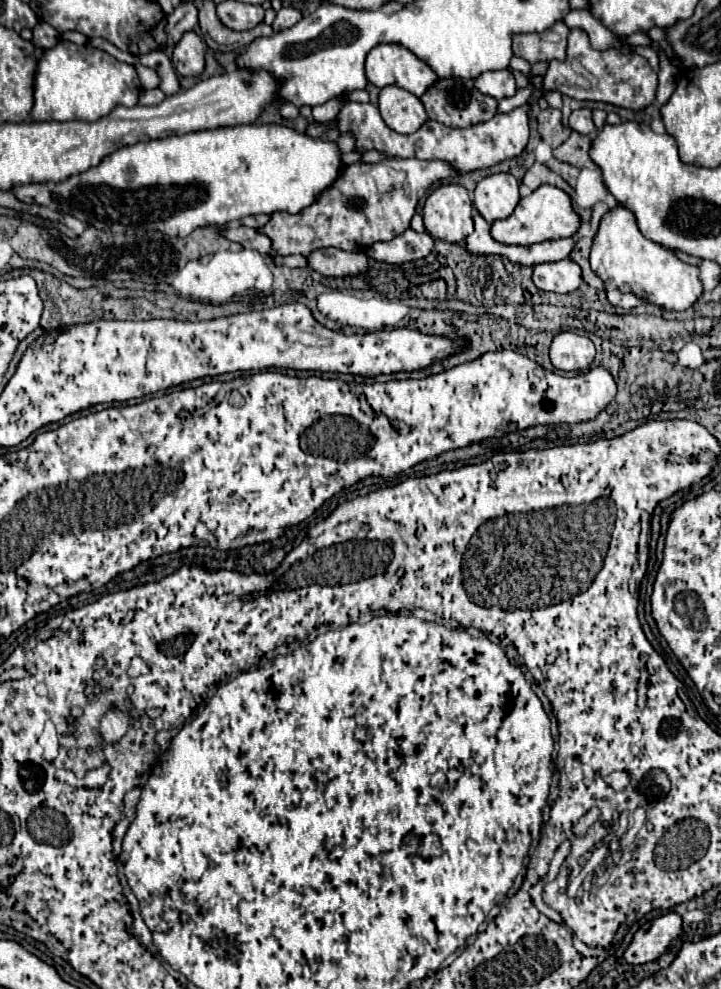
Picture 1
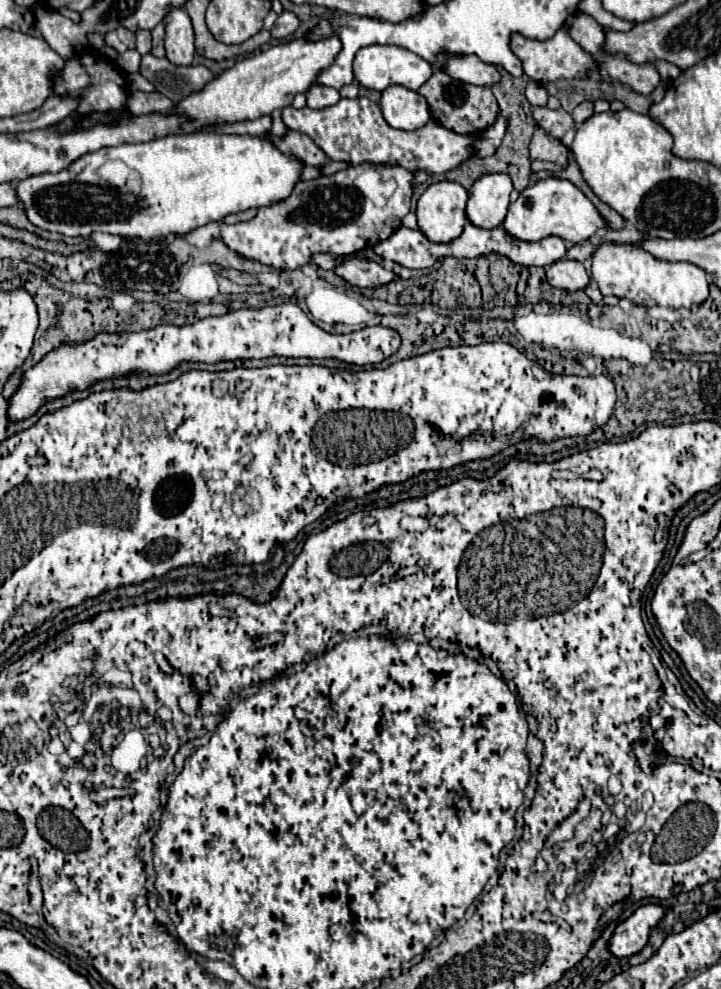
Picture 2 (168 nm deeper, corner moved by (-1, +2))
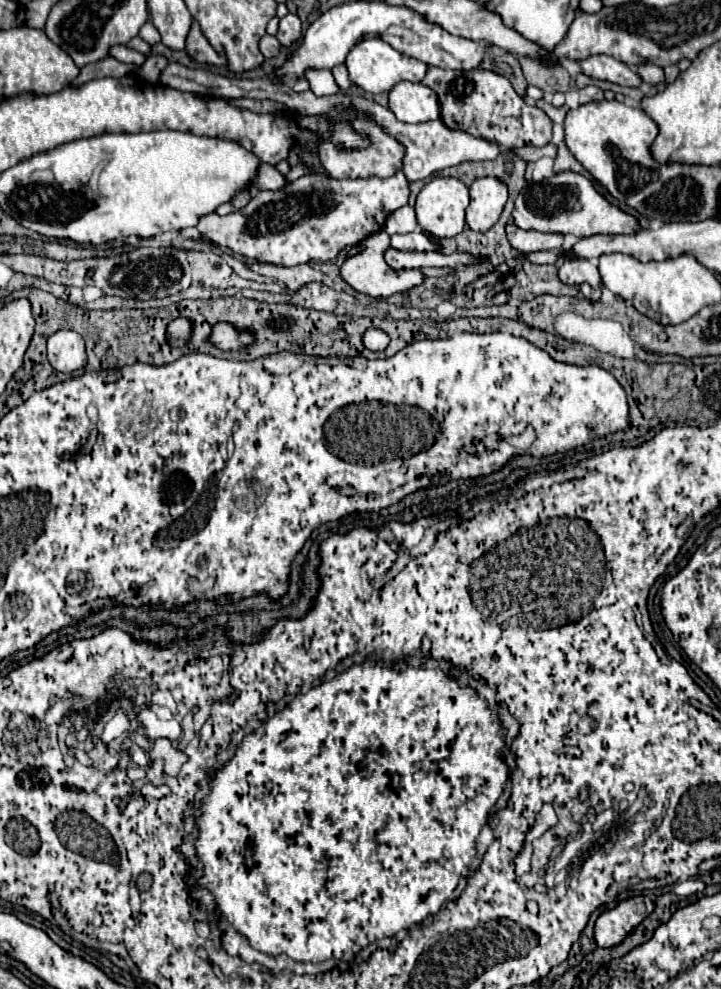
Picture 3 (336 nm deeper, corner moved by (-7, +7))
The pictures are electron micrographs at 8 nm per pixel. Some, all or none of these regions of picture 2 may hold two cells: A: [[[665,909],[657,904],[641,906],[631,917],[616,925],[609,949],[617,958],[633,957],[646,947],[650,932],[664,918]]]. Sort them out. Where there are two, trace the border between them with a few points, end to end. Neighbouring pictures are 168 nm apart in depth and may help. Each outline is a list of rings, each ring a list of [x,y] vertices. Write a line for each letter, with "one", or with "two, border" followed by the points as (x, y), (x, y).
A: one

